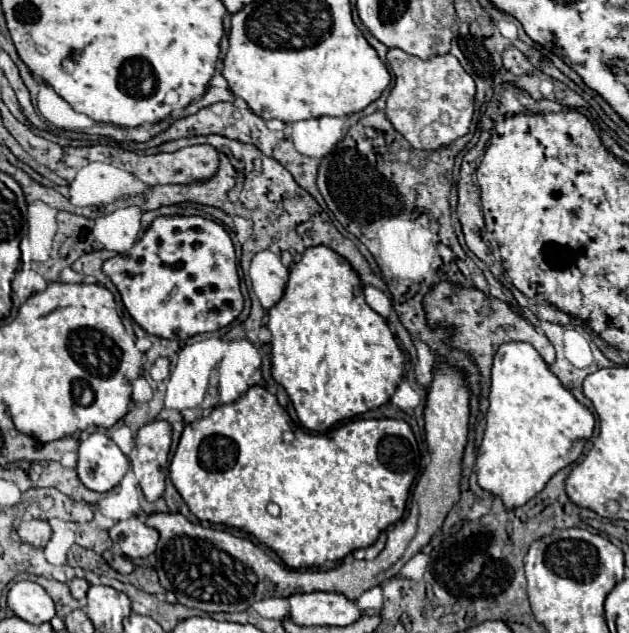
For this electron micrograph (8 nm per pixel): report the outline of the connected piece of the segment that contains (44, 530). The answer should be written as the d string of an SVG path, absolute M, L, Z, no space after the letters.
M31 519L31 521L21 521L17 527L17 535L21 541L31 543L35 547L45 547L45 543L51 537L51 527L43 519Z

